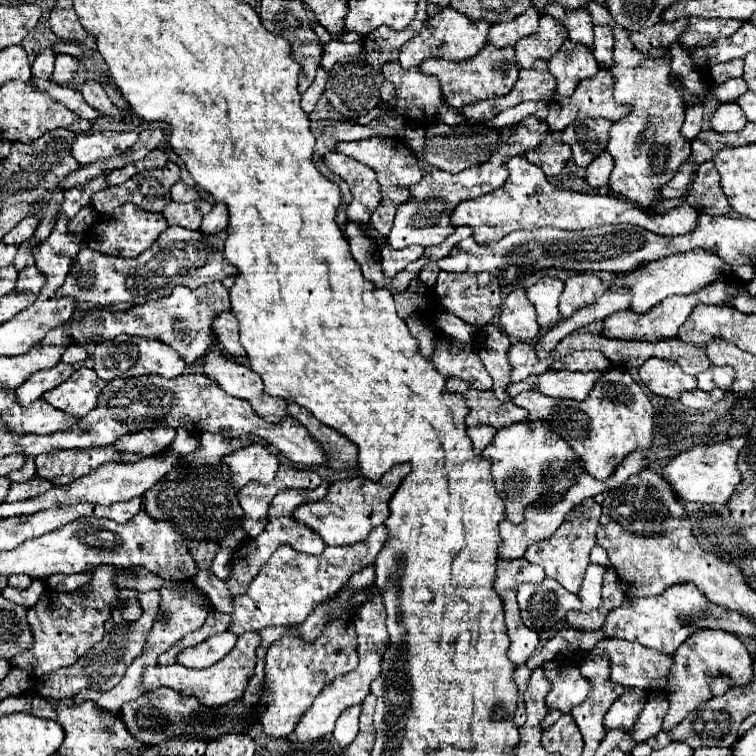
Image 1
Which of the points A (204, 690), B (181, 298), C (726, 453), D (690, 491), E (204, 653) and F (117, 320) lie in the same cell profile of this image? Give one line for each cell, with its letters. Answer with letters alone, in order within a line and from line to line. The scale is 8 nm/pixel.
A
B F
C D
E

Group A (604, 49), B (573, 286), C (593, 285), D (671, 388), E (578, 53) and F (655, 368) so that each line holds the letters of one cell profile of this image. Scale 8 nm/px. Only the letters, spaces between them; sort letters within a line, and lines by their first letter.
A
B C
D F
E

